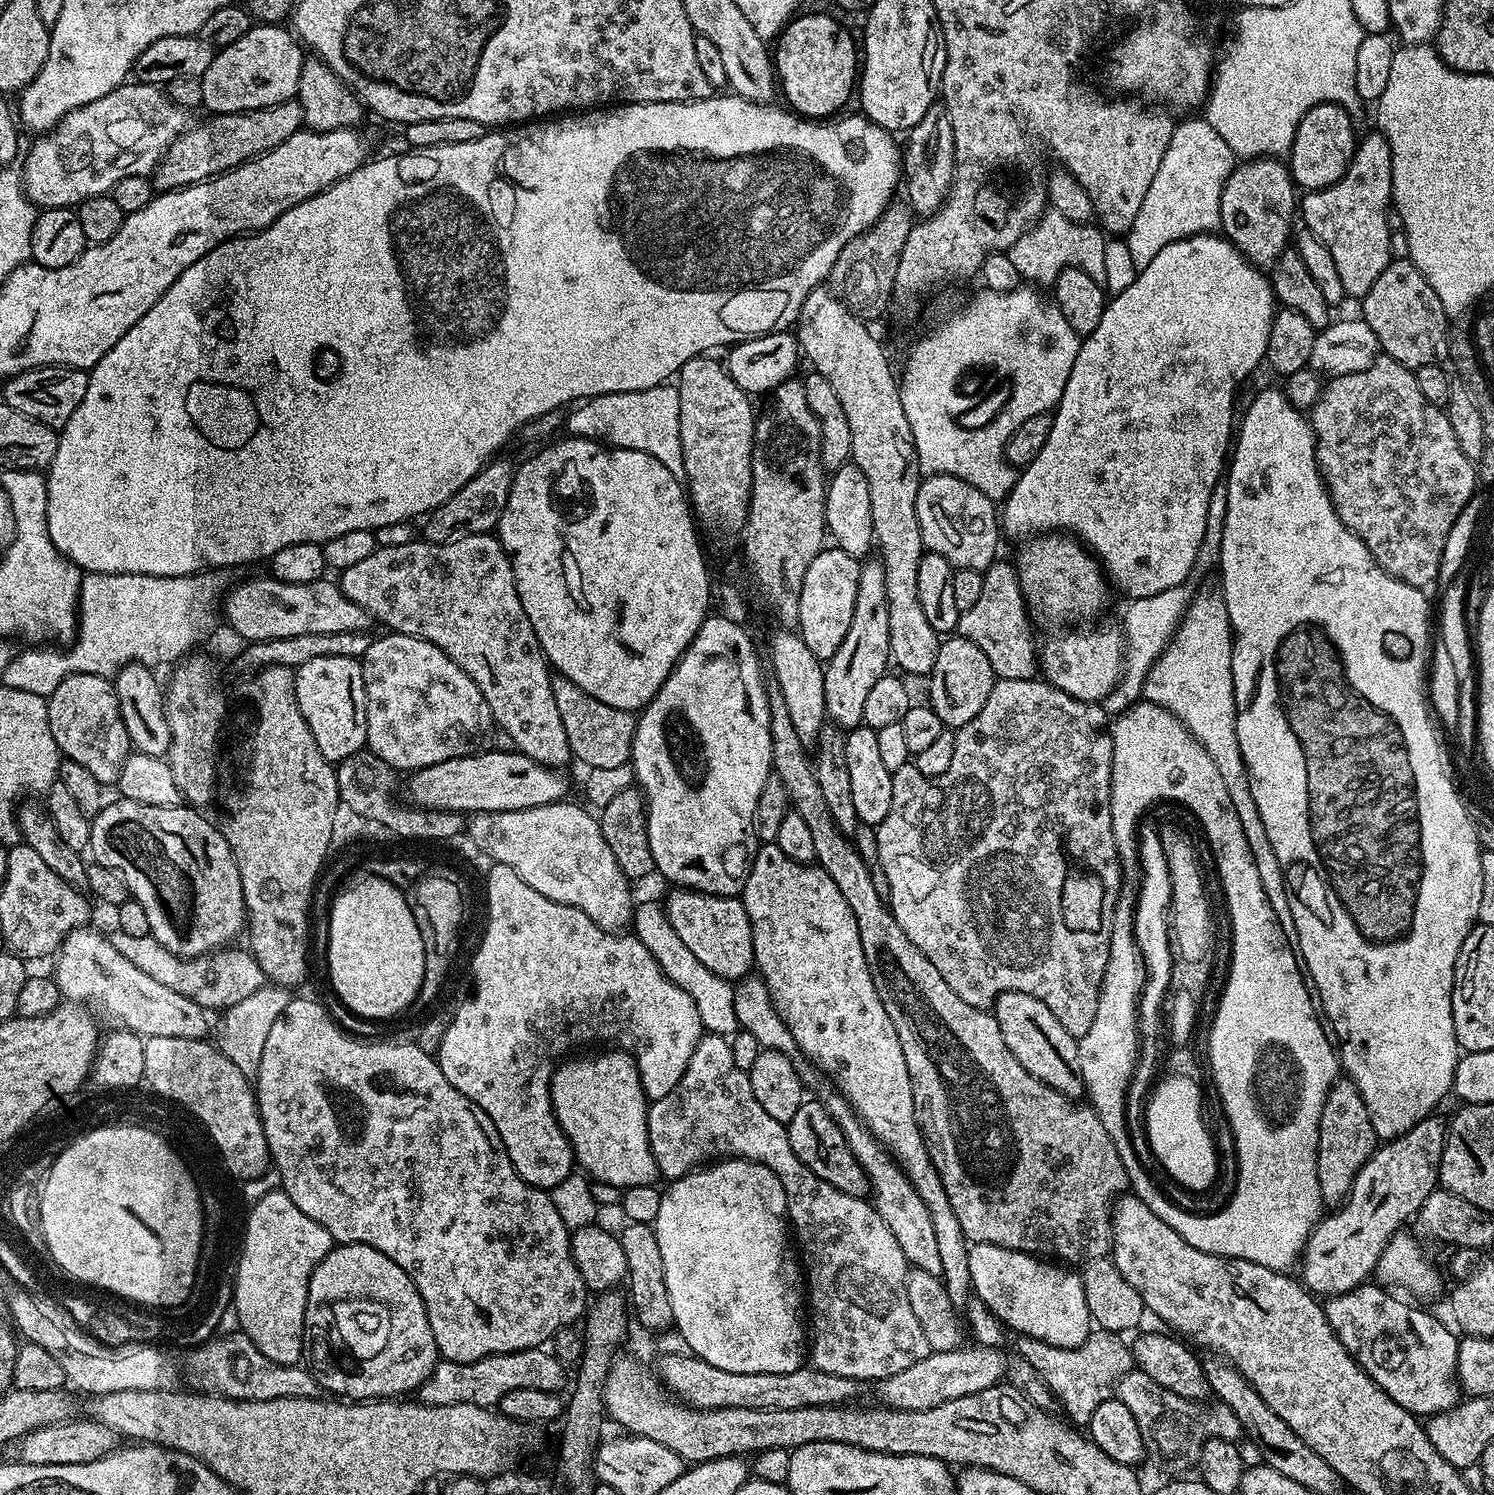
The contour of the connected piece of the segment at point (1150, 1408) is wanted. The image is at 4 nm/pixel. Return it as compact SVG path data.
M1131 1370L1116 1383L1115 1399L1122 1402L1134 1414L1134 1422L1138 1422L1138 1431L1142 1433L1142 1442L1149 1457L1157 1456L1165 1460L1174 1473L1180 1474L1183 1468L1197 1463L1200 1458L1200 1448L1210 1438L1217 1436L1223 1440L1239 1441L1242 1429L1234 1410L1225 1404L1213 1403L1213 1408L1207 1408L1207 1403L1187 1400L1154 1382L1150 1374L1139 1370Z

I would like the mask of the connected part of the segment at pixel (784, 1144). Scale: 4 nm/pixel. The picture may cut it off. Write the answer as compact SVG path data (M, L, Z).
M701 1036L678 1086L674 1086L674 1090L665 1097L649 1103L648 1141L656 1171L668 1182L681 1180L686 1173L703 1165L709 1159L708 1154L761 1164L782 1182L788 1203L787 1217L806 1277L811 1367L861 1382L879 1382L898 1374L898 1370L906 1370L906 1366L914 1366L914 1362L922 1362L922 1358L933 1352L930 1342L926 1342L926 1334L922 1334L922 1326L918 1326L918 1318L914 1318L914 1310L910 1310L910 1298L906 1294L910 1265L902 1254L902 1246L898 1246L894 1234L890 1234L890 1226L882 1222L867 1199L838 1190L829 1180L818 1178L810 1166L800 1161L798 1154L794 1154L794 1146L790 1146L787 1127L780 1124L778 1118L770 1118L770 1114L762 1110L758 1098L754 1098L748 1073L738 1069L725 1037Z

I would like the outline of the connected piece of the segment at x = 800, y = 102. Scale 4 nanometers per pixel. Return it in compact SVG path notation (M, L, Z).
M824 12L799 16L789 19L774 44L774 67L782 96L784 92L791 111L805 118L835 117L851 96L853 99L858 84L857 41L855 44L851 34Z

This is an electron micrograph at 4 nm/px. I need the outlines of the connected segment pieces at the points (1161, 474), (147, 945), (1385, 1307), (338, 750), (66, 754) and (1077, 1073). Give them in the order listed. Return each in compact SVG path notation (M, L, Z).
M1220 234L1188 236L1184 240L1170 242L1170 246L1162 246L1162 250L1150 258L1150 266L1140 268L1137 280L1124 288L1115 300L1116 304L1105 303L1100 327L1081 339L1078 358L1074 358L1070 378L1066 378L1066 390L1062 390L1062 398L1051 413L1052 425L1046 446L1042 446L1042 450L1038 450L1038 458L1030 461L1017 475L1016 485L1002 501L1002 532L1005 537L1073 532L1075 539L1087 545L1098 557L1115 591L1117 588L1125 592L1127 599L1134 601L1150 598L1150 594L1162 594L1185 583L1189 579L1188 575L1193 575L1198 550L1206 534L1206 510L1210 506L1210 494L1214 494L1214 486L1225 475L1230 445L1234 440L1232 411L1236 408L1236 391L1259 364L1265 363L1270 328L1278 311L1278 301L1272 291L1271 279L1249 262L1232 245L1231 240Z
M120 929L112 932L108 936L111 945L132 965L137 966L144 974L149 974L154 982L159 982L162 986L185 995L205 1010L225 1011L263 987L268 980L251 953L245 949L238 950L236 946L226 946L206 955L182 957L170 953L170 950L166 950L150 934L131 937Z
M1365 1282L1346 1294L1331 1297L1324 1304L1324 1313L1342 1346L1346 1346L1348 1353L1359 1362L1362 1370L1366 1370L1372 1381L1387 1396L1394 1398L1398 1406L1402 1406L1417 1418L1427 1418L1450 1410L1462 1399L1462 1389L1456 1379L1460 1340L1447 1323L1439 1321L1431 1311L1423 1312L1416 1307L1415 1303L1396 1302L1390 1292L1379 1283Z
M310 658L300 668L295 669L296 697L302 710L302 718L306 718L306 726L310 726L310 734L314 734L314 742L318 742L318 750L329 762L339 762L350 758L355 752L367 745L366 686L364 685L364 666L357 658Z
M72 672L58 682L58 690L46 699L50 734L54 734L54 742L58 742L61 757L86 766L98 783L115 785L126 758L133 751L130 734L126 734L126 722L122 722L115 683L106 676Z
M1002 992L996 997L994 1015L998 1030L1002 1030L1002 1038L1006 1038L1006 1046L1010 1046L1010 1054L1014 1054L1014 1058L1034 1074L1034 1078L1046 1082L1046 1086L1058 1090L1063 1096L1080 1098L1085 1095L1077 1037L1070 1035L1066 1026L1050 1014L1050 1006L1046 1006L1046 1002L1034 998L1034 994Z

